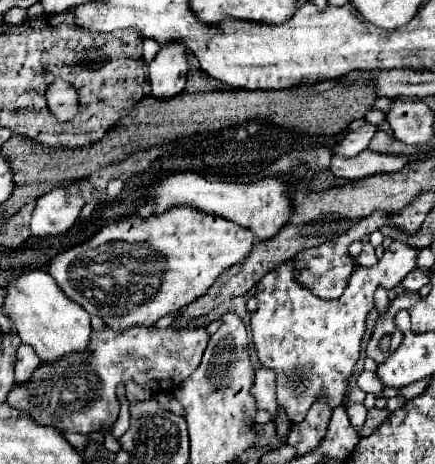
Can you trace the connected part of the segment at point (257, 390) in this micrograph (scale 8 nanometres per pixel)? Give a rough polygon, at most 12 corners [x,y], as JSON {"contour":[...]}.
{"contour":[[259,367],[253,379],[255,407],[275,423],[277,401],[271,369]]}

